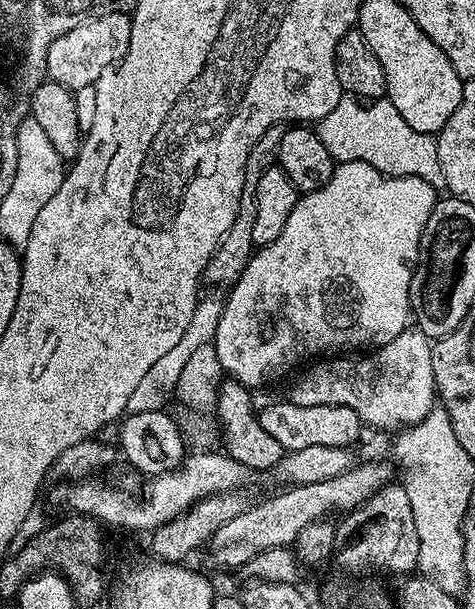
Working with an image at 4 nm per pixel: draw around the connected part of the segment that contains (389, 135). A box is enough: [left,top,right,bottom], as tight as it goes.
[317,94,443,186]

